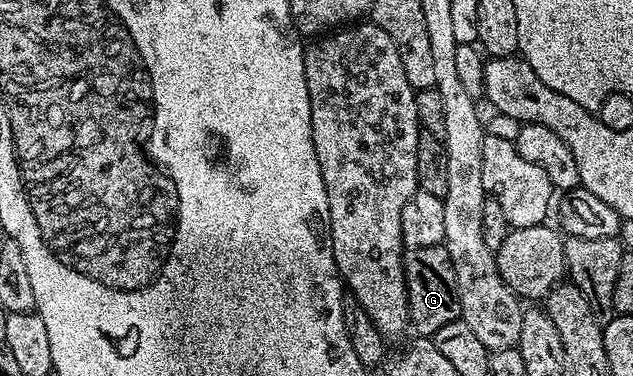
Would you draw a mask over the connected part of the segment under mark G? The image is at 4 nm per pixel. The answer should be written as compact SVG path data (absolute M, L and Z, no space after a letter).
M444 244L440 246L428 246L427 248L415 248L414 250L406 249L405 255L405 287L409 293L409 321L412 329L417 329L416 333L421 336L431 336L435 332L439 332L439 328L443 328L443 324L451 324L458 321L461 317L461 305L459 304L459 288L455 284L455 268L451 268L451 256L447 252Z

